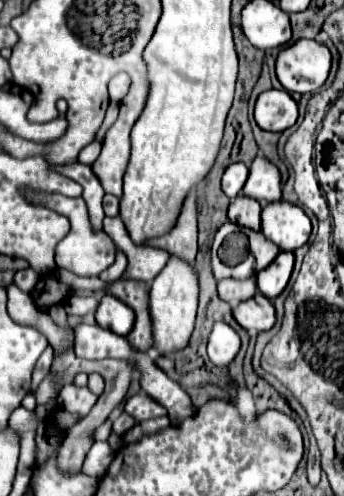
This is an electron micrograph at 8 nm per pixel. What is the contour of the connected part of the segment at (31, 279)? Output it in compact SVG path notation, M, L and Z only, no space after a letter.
M24 268L24 270L18 270L18 272L14 274L16 286L18 286L20 290L24 290L24 292L30 292L30 290L34 288L36 280L38 280L38 274L36 274L32 268Z

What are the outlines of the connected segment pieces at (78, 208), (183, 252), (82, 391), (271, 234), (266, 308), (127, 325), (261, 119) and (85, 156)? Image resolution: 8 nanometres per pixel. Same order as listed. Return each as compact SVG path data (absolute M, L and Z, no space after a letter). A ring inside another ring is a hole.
M46 196L46 200L42 200L42 204L50 204L50 208L54 208L56 212L64 214L72 228L66 234L66 238L62 238L56 244L56 266L58 268L66 268L78 276L98 276L102 270L106 270L112 262L114 262L114 252L116 246L114 242L104 234L104 232L94 232L90 228L90 220L88 220L88 210L86 210L86 202L82 198L66 198L66 196Z
M190 192L184 198L184 204L182 204L182 210L178 214L174 228L160 238L146 240L146 244L162 248L180 258L194 258L198 252L196 236L198 236L196 234L196 194Z
M76 384L64 386L58 396L60 406L64 406L64 408L68 408L68 412L76 412L80 416L86 416L90 412L90 408L96 404L96 400L98 400L98 396L92 394L88 386L80 388Z
M280 200L262 208L262 234L280 250L292 252L308 242L312 224L300 206Z
M258 292L254 298L238 304L238 308L234 310L234 318L244 330L266 332L276 324L276 310L272 302Z
M106 294L96 310L98 326L112 330L118 336L128 336L134 328L134 310L112 294Z
M268 90L258 96L254 118L262 130L282 132L294 126L298 118L298 104L286 90Z
M92 142L92 144L88 144L86 148L82 148L82 152L80 152L80 156L78 156L78 162L82 162L82 164L92 164L92 162L98 158L98 154L100 154L100 144L98 144L98 142Z

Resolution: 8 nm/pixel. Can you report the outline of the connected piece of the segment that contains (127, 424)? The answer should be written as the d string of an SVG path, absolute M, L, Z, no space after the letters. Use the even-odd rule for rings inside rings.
M122 412L116 420L114 420L114 424L112 424L112 432L116 434L116 436L122 436L126 430L130 430L134 426L134 420L130 420L130 416L126 416L126 412Z

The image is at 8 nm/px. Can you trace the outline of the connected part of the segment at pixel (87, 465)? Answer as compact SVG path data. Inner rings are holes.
M106 440L94 442L83 462L81 471L94 478L102 478L114 460L114 450Z

